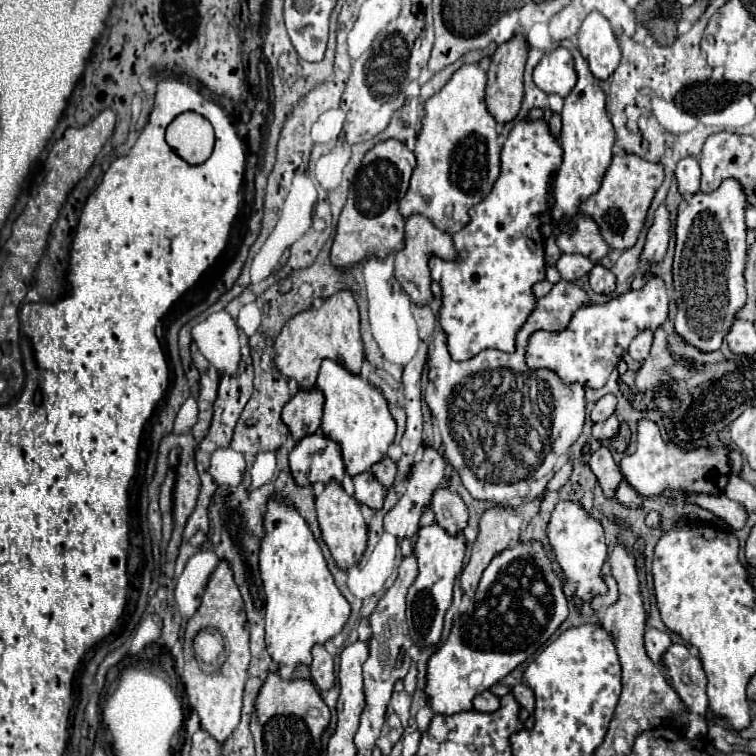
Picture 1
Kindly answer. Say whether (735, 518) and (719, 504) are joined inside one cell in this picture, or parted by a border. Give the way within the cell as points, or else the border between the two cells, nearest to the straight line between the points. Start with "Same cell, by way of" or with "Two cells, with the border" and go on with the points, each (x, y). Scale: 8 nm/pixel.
Same cell, by way of (725, 510)

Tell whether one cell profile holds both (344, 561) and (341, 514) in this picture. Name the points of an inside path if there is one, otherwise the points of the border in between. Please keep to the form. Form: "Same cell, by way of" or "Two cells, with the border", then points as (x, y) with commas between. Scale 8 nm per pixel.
Same cell, by way of (346, 538)

